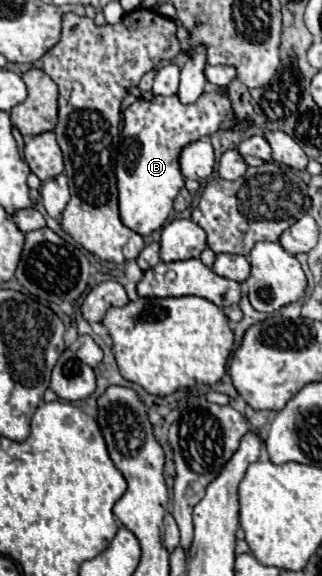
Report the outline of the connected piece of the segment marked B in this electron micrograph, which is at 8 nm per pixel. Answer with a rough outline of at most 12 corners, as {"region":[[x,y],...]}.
{"region":[[228,95],[136,99],[116,157],[120,217],[162,229],[184,187],[180,151],[246,131]]}

